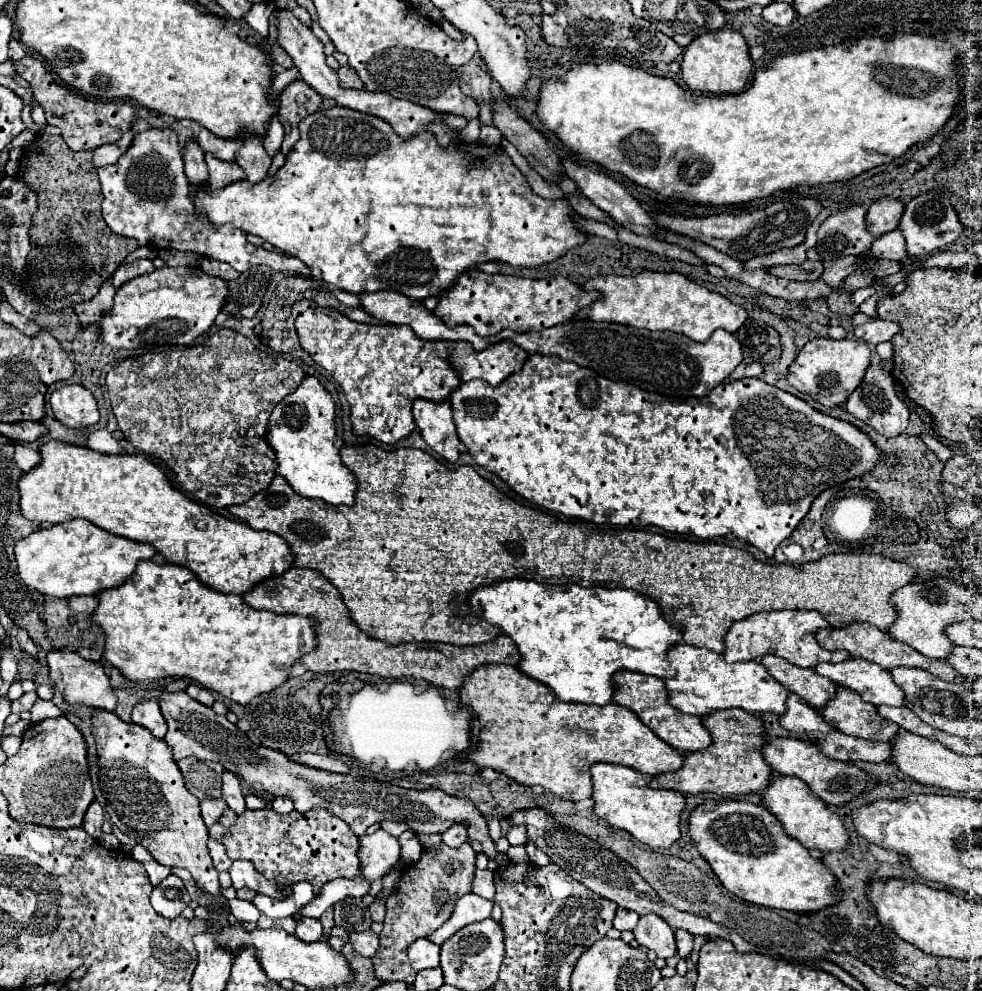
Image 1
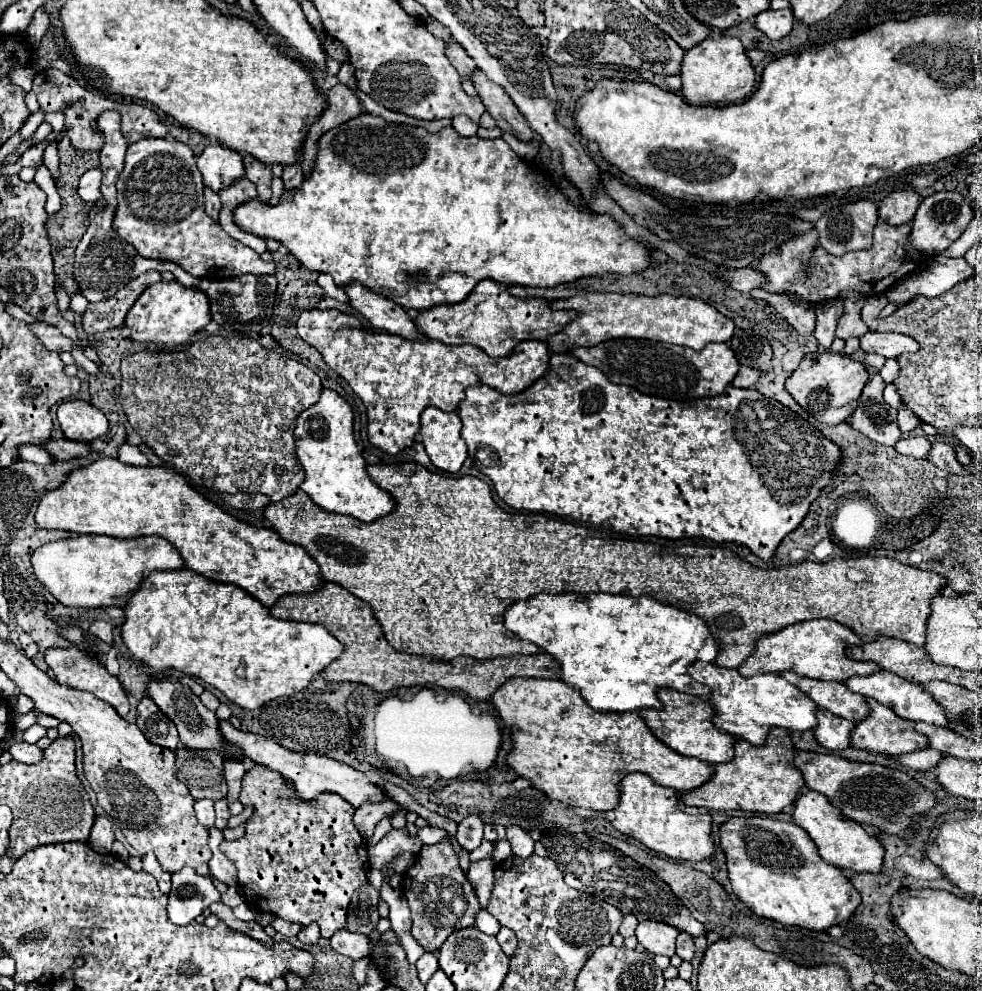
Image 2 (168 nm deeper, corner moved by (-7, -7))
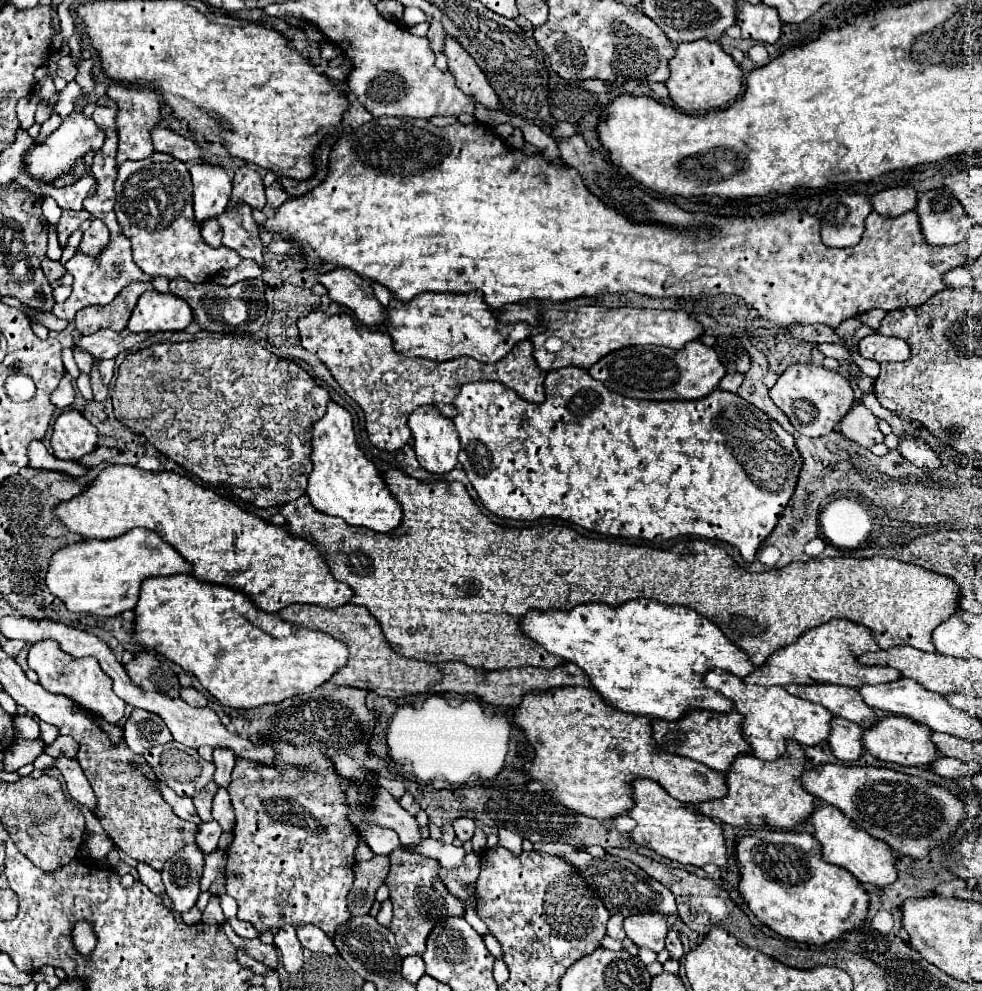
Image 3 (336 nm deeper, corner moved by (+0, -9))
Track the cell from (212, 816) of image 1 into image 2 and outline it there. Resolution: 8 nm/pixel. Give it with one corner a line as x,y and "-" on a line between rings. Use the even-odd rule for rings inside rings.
202,799
202,801
196,801
194,803
194,809
196,809
196,817
202,825
206,827
214,827
214,819
216,819
216,813
214,813
214,801
210,799

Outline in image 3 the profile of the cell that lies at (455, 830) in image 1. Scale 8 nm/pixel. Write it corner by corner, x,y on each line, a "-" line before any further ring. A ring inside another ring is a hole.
459,817
459,819
453,821
453,829
455,829
457,839
461,839
461,841
469,841
469,839
473,837
475,823
473,823
473,819
469,819
469,817

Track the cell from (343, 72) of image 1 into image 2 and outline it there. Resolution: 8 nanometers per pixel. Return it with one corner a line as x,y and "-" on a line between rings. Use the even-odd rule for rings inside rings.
344,83
334,85
332,89
320,89
320,93
326,99
326,109
318,117
318,121
310,127
304,143
304,175
310,175
312,165
314,165
314,155
316,155
316,139
324,135
330,127
336,127
338,123
344,123
352,117
358,117
364,107
362,101
358,99
356,91
350,89

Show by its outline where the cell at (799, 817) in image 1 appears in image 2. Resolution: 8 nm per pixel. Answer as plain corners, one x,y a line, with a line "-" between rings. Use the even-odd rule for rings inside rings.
804,791
794,801
792,819
796,825
800,825
816,843
820,857
826,863
832,863
840,869
850,869
854,873
878,873
882,867
884,849
878,843
876,837
868,835
856,821
844,817
838,809
834,809
828,799
822,793
816,791

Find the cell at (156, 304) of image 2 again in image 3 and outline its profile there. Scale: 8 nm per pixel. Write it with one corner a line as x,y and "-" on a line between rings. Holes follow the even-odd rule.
145,291
139,297
139,303
129,319
129,331
183,331
193,321
191,309
179,297
157,291

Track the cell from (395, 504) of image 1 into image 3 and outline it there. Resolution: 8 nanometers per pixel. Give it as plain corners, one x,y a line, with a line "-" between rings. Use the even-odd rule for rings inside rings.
389,469
385,473
385,483
389,485
391,493
397,497
397,501
401,503
403,507
403,521
401,525
387,533
387,535
381,535
381,533
375,533
367,527
351,527
347,525
343,519
339,517
331,517
331,515
323,515
321,511
317,511
311,503
309,503
309,497
303,495
283,507
281,513
285,515
287,519
287,525
289,525
289,531
297,537
303,537
307,539
309,543
313,543
319,553
325,557
327,565
331,567
333,575
337,581
343,581
347,583
351,589
353,589
353,599
351,603
355,605
363,605
371,611
371,615
379,621
381,629
383,629
383,635
385,639
389,641
391,649
397,651
399,655
405,655
405,657
413,657
413,659
421,659
421,661
427,661
427,663
443,663
443,661
463,661
467,663
469,667
475,667
475,669
485,669
485,671
501,671
501,669
511,669
511,667
525,667
525,665
531,665
531,667
543,667
543,669
555,669
559,665
563,665
565,661
557,655
551,655
547,653
539,643
535,643
533,639
529,639
523,631
521,631
521,619
525,617
525,613
529,613
529,609
539,609
539,611
549,611
549,609
561,609
561,611
567,611
567,609
573,609
575,605
581,605
581,603
605,603
609,607
617,607
617,605
623,605
631,599
655,599
659,603
669,603
669,605
683,605
683,607
691,607
695,609
697,613
701,613
703,617
707,617
709,621
713,621
717,627
721,627
721,631
735,643
739,645
751,659
753,665
763,665
763,661
767,661
775,651
779,651
781,647
787,647
791,643
795,643
807,629
813,629
817,625
823,625
827,623
829,619
851,619
855,623
861,623
869,629
873,629
873,633
877,635
877,643
881,649
891,649
891,647
897,647
897,645
909,645
909,647
915,647
915,649
921,649
921,651
927,651
927,653
935,653
935,647
931,643
931,633
935,627
939,627
945,619
949,619
957,609
959,609
959,601
961,601
961,587
949,579
949,577
943,577
943,575
937,575
933,571
927,571
919,565
913,565
913,563
903,563
903,561
897,561
897,559
887,559
887,557
871,557
871,559
853,559
853,557
835,557
835,559
809,559
809,561
793,561
781,569
773,567
773,569
767,569
767,571
761,571
761,573
749,573
745,569
741,569
727,553
723,547
717,547
713,543
703,543
701,539
691,539
691,541
679,541
673,545
673,549
661,549
661,547
649,547
649,545
625,545
625,543
615,543
615,541
605,541
605,539
591,539
591,537
585,537
585,535
579,535
577,531
573,531
571,527
563,527
563,525
537,525
537,527
527,527
527,529
511,529
511,527
501,527
493,521
489,521
489,517
485,517
481,513
481,509
477,507
477,503
469,497
467,489
463,483
459,481
453,481
453,483
447,483
447,481
439,481
439,483
423,483
423,481
417,481
413,477
409,477
407,473
399,471
399,469

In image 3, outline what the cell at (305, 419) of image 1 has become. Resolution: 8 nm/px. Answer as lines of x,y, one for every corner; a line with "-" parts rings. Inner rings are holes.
329,401
327,407
325,417
321,417
313,429
313,473
309,475
307,489
311,505
321,513
343,517
355,527
369,527
377,533
393,531
403,519
399,501
391,495
383,473
359,449
349,411
333,401

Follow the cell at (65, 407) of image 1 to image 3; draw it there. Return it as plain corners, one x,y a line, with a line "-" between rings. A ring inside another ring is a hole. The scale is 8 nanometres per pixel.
65,409
53,425
51,447
57,459
81,461
83,455
97,447
97,427
91,425
79,411

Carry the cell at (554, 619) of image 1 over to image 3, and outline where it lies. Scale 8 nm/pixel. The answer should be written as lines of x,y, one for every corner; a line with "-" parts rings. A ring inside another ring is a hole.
635,599
619,607
587,603
577,605
567,613
529,613
523,617
523,631
549,653
559,655
565,661
571,661
585,669
591,679
591,687
609,705
625,713
649,715
665,721
677,721
695,709
729,713
733,709
733,701
705,687
703,675
711,669
723,669
737,677
747,677
755,671
755,665
749,661
747,653
731,643
715,623
689,607
665,605
653,599

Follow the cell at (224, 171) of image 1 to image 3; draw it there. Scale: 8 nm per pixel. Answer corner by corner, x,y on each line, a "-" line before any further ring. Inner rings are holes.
237,205
231,211
221,213
219,223
223,227
225,247
237,251
243,259
257,261
259,267
265,267
263,245
261,245
255,221
251,217
251,209
247,205
-
245,211
247,211
247,219
245,219

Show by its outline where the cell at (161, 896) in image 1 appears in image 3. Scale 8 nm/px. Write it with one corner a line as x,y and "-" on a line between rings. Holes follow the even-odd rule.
189,843
171,859
165,861
161,877
167,889
167,895
173,899
177,913
189,911
199,897
199,881
203,875
205,855
199,845

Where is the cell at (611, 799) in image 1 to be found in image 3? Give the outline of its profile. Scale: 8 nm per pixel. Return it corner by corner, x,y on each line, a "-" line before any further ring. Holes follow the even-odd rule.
637,779
633,783
633,793
635,793
635,807
627,815
637,821
637,827
631,831
631,839
637,845
649,847
661,857
677,861
681,865
703,867
707,863
713,863
717,867
727,867
723,827
715,823
711,817
705,817
697,809
697,805
673,799
653,779

